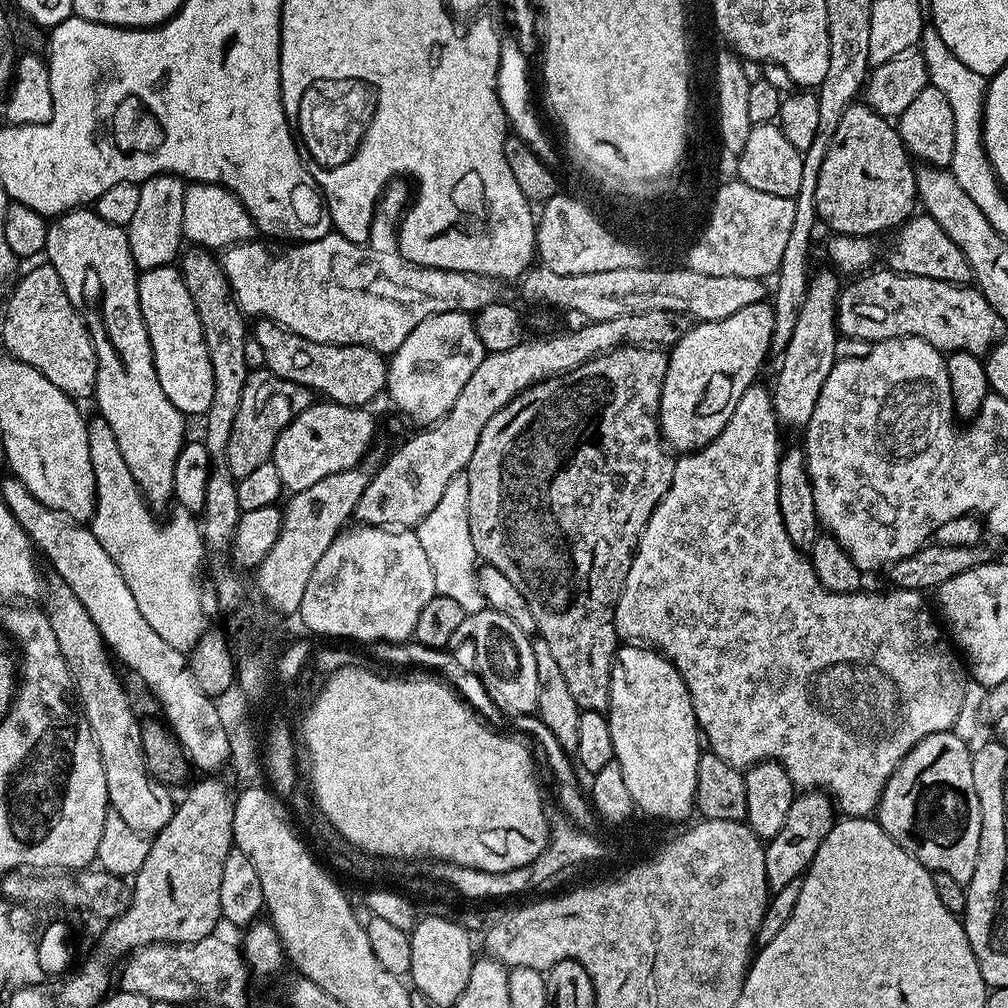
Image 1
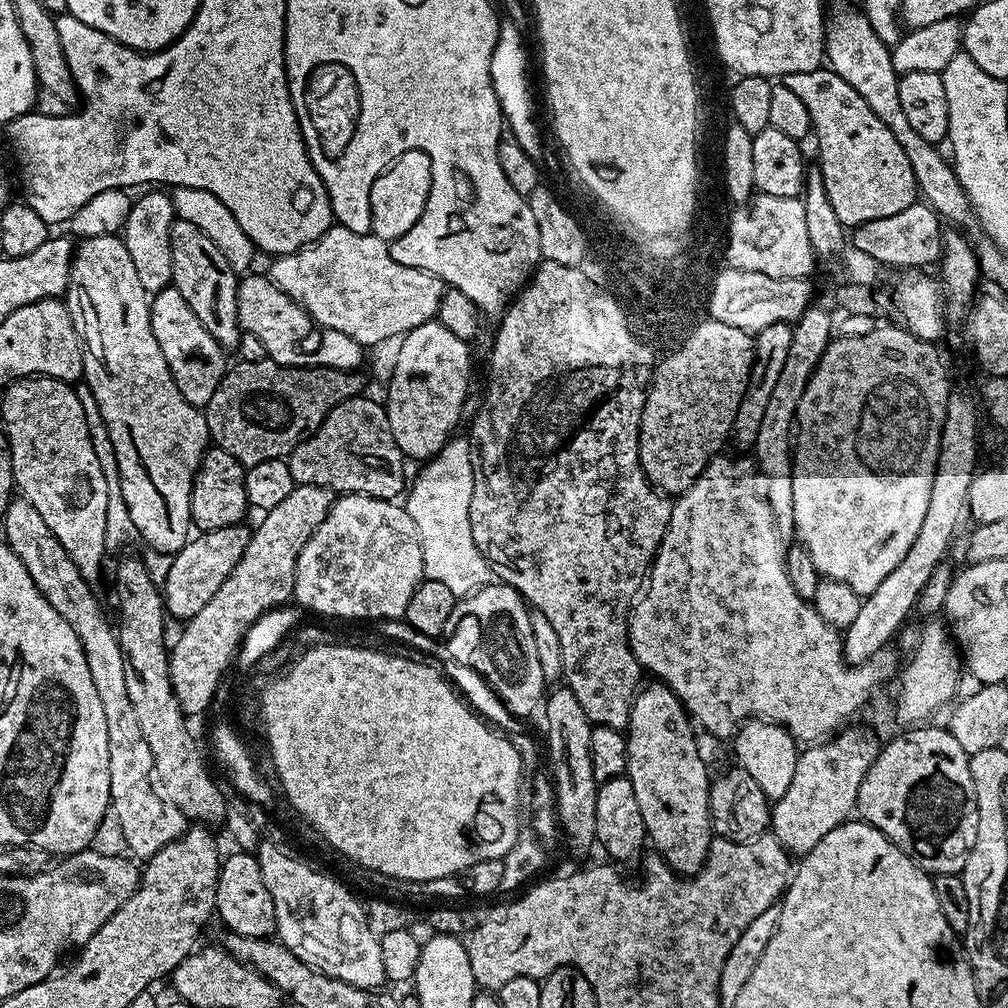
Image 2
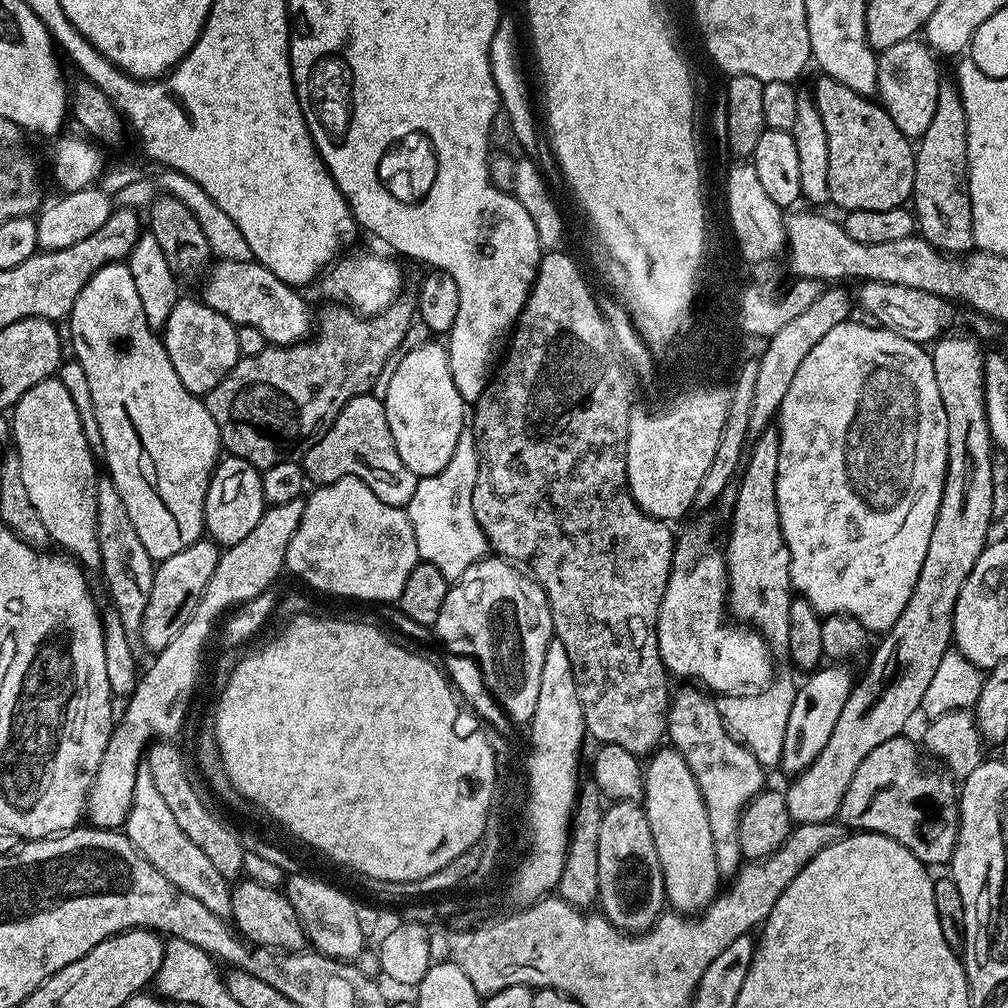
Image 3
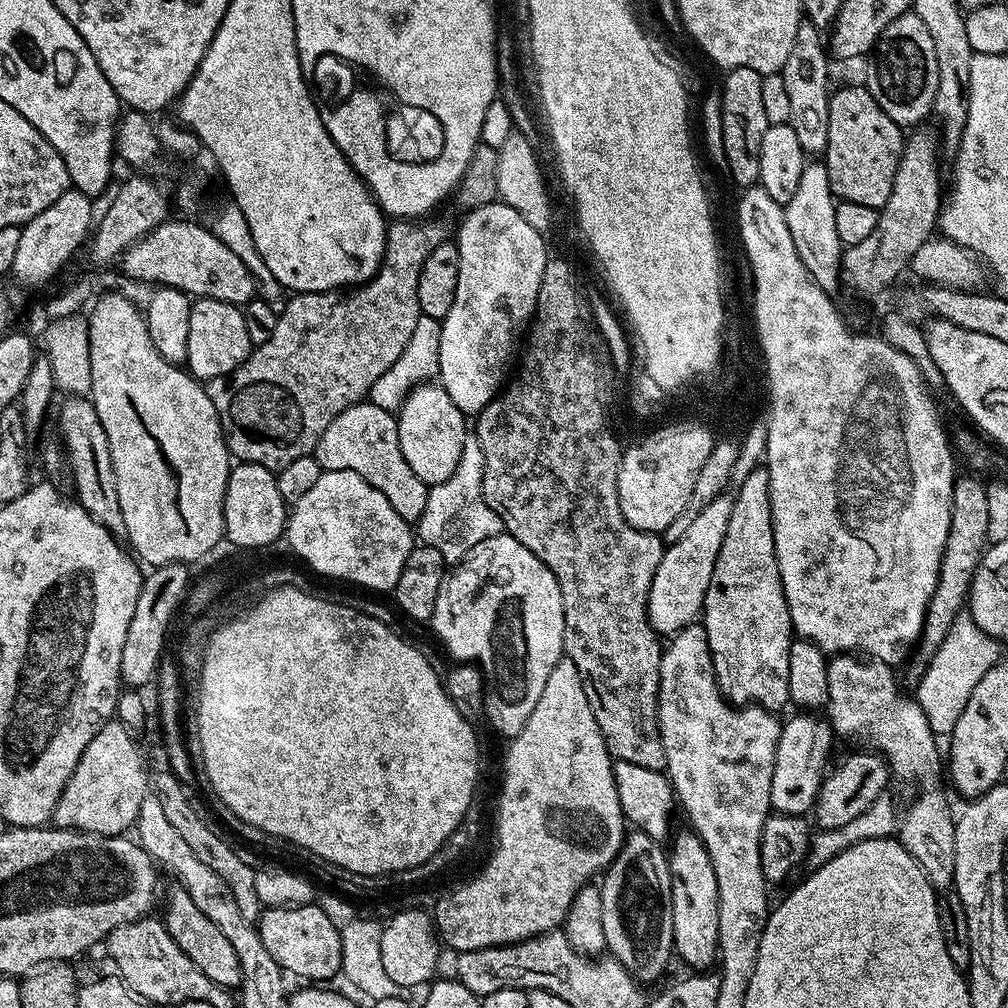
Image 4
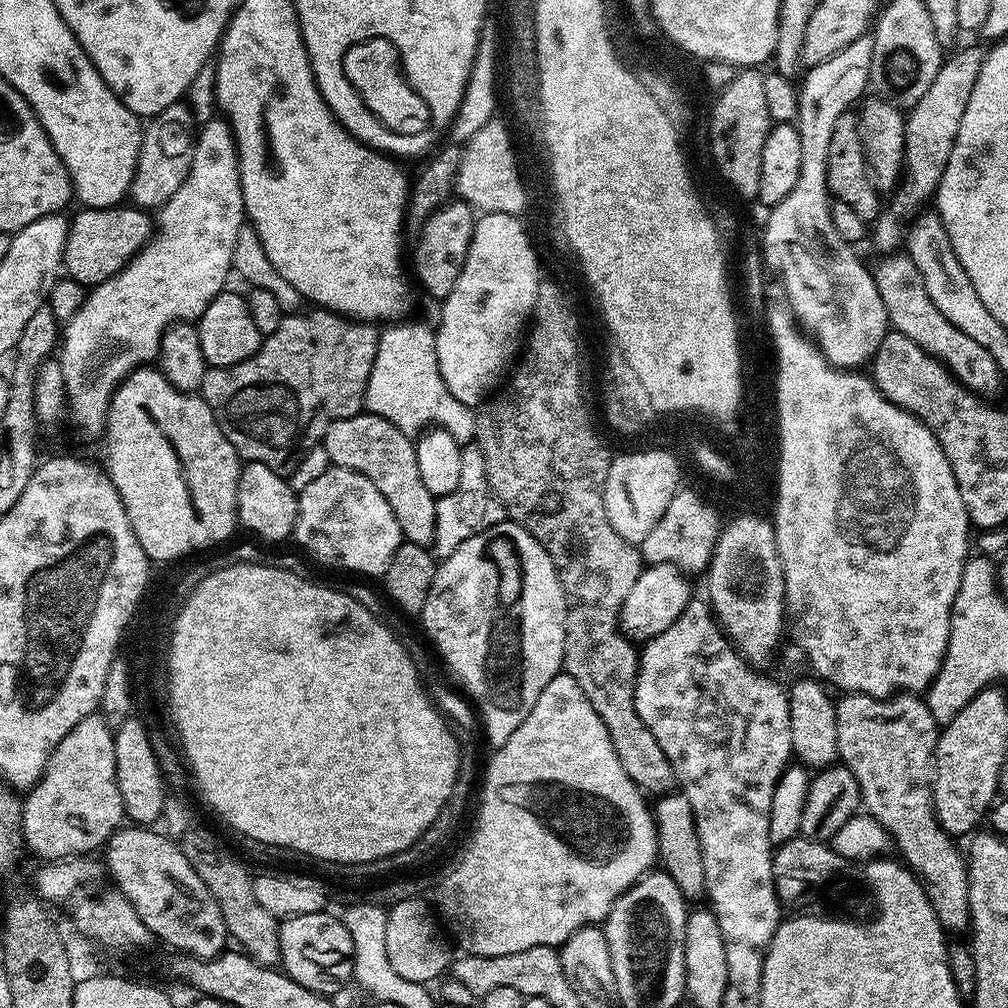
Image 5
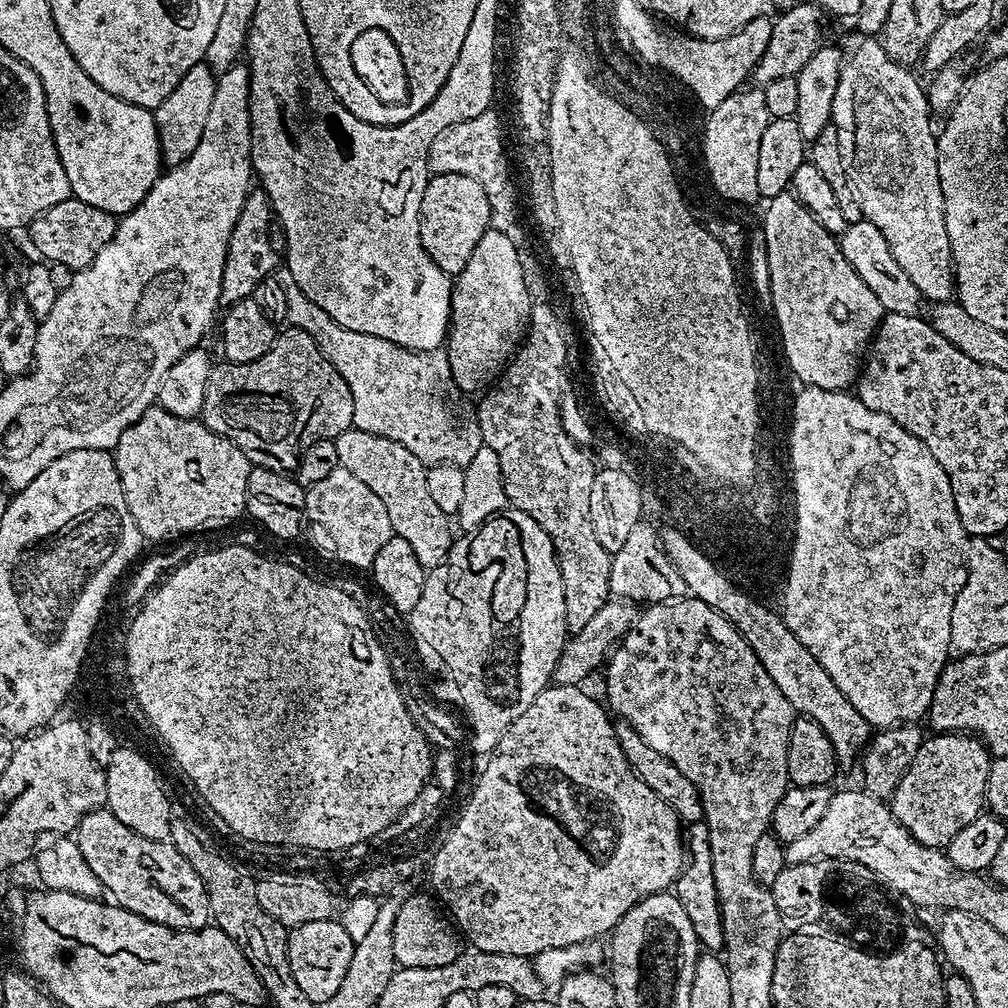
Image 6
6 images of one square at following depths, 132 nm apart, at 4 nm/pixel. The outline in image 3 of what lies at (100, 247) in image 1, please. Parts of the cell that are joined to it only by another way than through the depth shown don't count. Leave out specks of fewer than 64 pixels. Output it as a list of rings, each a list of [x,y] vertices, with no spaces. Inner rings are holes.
[[[117,262],[102,266],[82,286],[78,298],[72,307],[71,316],[67,317],[66,325],[72,331],[72,348],[76,351],[74,360],[81,364],[85,371],[86,381],[90,386],[90,396],[93,399],[94,414],[98,418],[98,430],[102,430],[102,446],[104,447],[102,459],[108,463],[107,475],[114,482],[118,494],[122,494],[122,502],[126,502],[126,511],[130,513],[130,522],[134,522],[134,530],[138,530],[138,538],[142,538],[142,546],[146,546],[146,554],[150,554],[153,561],[159,562],[178,554],[178,550],[186,550],[186,546],[193,544],[195,540],[205,535],[204,530],[204,503],[206,502],[206,490],[212,477],[212,471],[222,456],[222,445],[218,426],[214,418],[210,418],[210,410],[207,403],[201,397],[195,396],[186,386],[182,386],[182,380],[178,374],[174,374],[174,366],[164,349],[164,341],[153,329],[148,327],[146,314],[142,310],[142,302],[138,299],[138,289],[134,287],[134,278],[130,278],[130,270],[127,263]]]

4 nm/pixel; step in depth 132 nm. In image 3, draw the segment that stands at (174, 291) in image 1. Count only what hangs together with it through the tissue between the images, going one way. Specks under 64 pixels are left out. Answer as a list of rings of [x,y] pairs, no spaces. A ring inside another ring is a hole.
[[[177,299],[176,305],[170,310],[170,318],[166,318],[162,329],[164,349],[174,366],[174,374],[182,380],[182,386],[195,396],[203,397],[231,370],[240,359],[238,350],[237,325],[230,322],[218,310],[205,304],[203,299]]]

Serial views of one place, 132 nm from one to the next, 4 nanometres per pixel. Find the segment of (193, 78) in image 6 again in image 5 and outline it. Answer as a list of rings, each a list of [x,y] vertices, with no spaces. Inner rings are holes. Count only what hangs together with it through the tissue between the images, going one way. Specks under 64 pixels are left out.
[[[184,102],[166,106],[166,110],[162,110],[144,124],[144,137],[130,193],[131,203],[135,207],[159,210],[175,194],[178,186],[186,182],[192,169],[197,131],[197,122],[188,104]]]

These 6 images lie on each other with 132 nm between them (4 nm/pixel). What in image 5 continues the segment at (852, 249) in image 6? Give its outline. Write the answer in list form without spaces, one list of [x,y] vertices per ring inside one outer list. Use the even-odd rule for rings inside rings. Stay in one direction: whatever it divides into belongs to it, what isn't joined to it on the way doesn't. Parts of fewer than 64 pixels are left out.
[[[884,254],[879,257],[876,268],[871,269],[874,282],[878,286],[878,294],[882,294],[882,306],[886,306],[889,325],[895,331],[906,334],[910,342],[922,346],[935,360],[941,360],[948,371],[966,385],[969,390],[985,398],[1000,388],[1002,373],[998,362],[990,354],[990,350],[978,346],[974,338],[962,334],[938,306],[926,294],[926,282],[922,282],[922,274],[918,274],[918,266],[906,254]]]

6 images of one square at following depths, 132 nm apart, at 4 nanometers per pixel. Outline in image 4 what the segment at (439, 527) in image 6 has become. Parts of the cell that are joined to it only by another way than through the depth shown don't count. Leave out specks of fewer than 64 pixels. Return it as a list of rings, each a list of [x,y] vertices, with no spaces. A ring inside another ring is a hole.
[[[361,402],[342,410],[342,414],[338,414],[338,418],[334,418],[330,426],[326,426],[322,438],[318,438],[314,455],[323,471],[354,470],[359,476],[366,478],[366,482],[370,482],[374,490],[386,494],[386,502],[390,502],[390,506],[394,506],[394,510],[398,510],[404,520],[418,522],[422,518],[422,510],[426,510],[429,485],[424,484],[422,478],[418,478],[418,474],[410,470],[410,462],[406,462],[406,454],[402,454],[402,446],[398,442],[398,426],[393,413],[382,410],[371,402]]]

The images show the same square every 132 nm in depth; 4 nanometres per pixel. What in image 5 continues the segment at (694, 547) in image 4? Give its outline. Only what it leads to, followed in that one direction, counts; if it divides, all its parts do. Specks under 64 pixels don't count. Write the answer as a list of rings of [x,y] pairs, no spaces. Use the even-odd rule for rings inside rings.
[[[648,564],[641,571],[638,582],[634,582],[634,586],[630,586],[630,594],[626,594],[626,602],[622,602],[621,632],[633,642],[647,642],[653,640],[658,634],[662,634],[662,630],[666,630],[666,626],[674,626],[674,622],[686,610],[686,606],[693,603],[694,600],[692,584],[688,580],[691,579],[679,568],[675,568],[673,564]]]

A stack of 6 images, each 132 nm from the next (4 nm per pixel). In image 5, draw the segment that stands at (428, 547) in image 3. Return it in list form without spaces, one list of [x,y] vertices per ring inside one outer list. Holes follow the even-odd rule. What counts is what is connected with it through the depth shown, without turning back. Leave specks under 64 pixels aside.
[[[473,442],[462,451],[462,475],[458,477],[458,486],[450,494],[439,497],[436,502],[436,539],[434,552],[443,558],[454,554],[466,538],[474,538],[474,534],[484,532],[490,526],[499,524],[506,513],[486,478],[486,458],[479,444]]]

